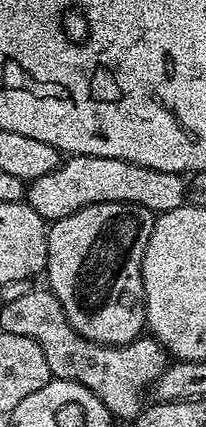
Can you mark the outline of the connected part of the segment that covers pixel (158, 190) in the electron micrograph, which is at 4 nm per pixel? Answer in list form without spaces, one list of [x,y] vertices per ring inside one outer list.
[[[76,154],[64,157],[60,161],[59,169],[45,172],[45,176],[30,182],[25,190],[25,201],[44,220],[73,216],[73,212],[89,208],[89,204],[114,202],[141,204],[141,208],[149,208],[158,216],[185,205],[188,185],[188,179],[182,174],[161,172],[157,168],[145,168],[141,164],[113,160],[105,156]]]

